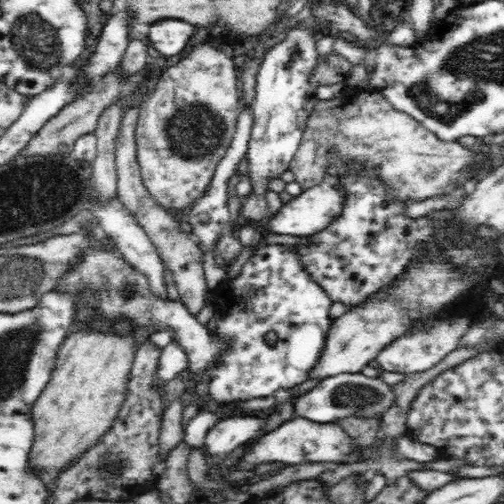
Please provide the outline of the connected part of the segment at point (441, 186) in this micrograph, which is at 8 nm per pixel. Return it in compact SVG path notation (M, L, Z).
M367 89L332 100L316 101L306 132L289 166L303 191L317 186L328 174L328 152L338 152L346 163L354 162L370 170L384 187L384 197L389 204L394 200L420 202L444 194L460 195L458 188L468 184L470 178L476 178L480 162L486 160L486 154L477 148L438 138L412 116L394 111L381 94Z

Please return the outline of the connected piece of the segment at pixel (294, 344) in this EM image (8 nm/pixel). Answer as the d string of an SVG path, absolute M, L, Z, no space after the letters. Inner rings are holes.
M268 244L268 246L260 246L258 250L249 258L249 260L242 265L241 273L234 278L229 276L224 279L218 286L213 288L212 304L214 305L215 315L217 317L216 330L220 334L224 335L226 339L232 339L232 349L226 352L224 356L220 358L220 364L212 370L212 372L205 375L205 379L208 380L208 399L215 403L215 406L232 401L248 401L255 397L269 397L274 396L275 392L279 389L292 389L296 384L302 384L309 378L309 374L312 372L314 366L317 365L318 359L321 357L325 342L327 339L328 331L330 330L332 321L328 314L330 314L330 307L333 305L332 299L328 297L328 293L322 291L322 287L310 277L310 273L304 269L304 265L300 261L299 255L294 247L282 246L282 244ZM268 332L276 332L278 339L276 344L270 346L264 341L264 335Z

